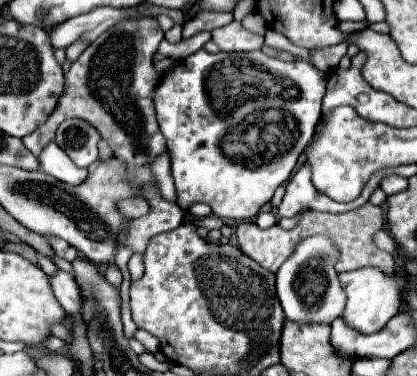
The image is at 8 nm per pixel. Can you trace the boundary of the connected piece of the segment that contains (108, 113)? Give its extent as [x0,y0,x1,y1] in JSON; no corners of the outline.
[23,18,185,254]

